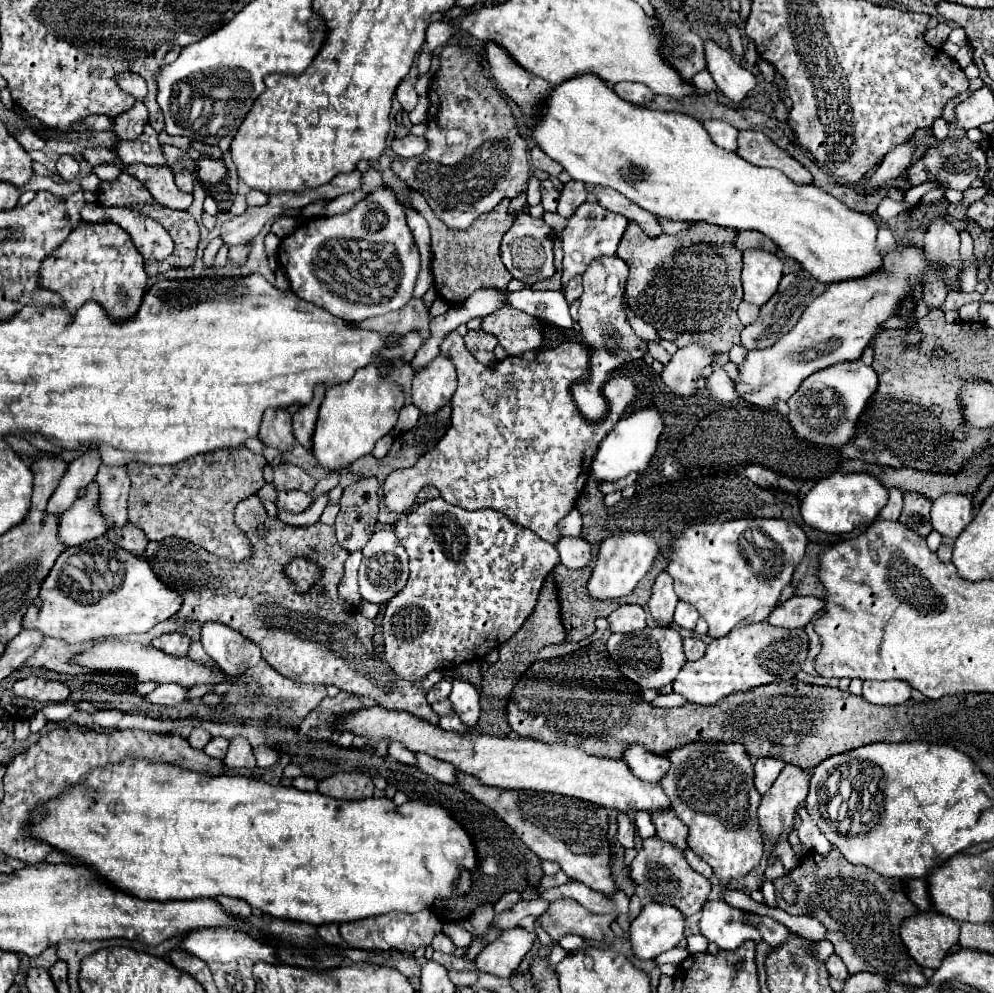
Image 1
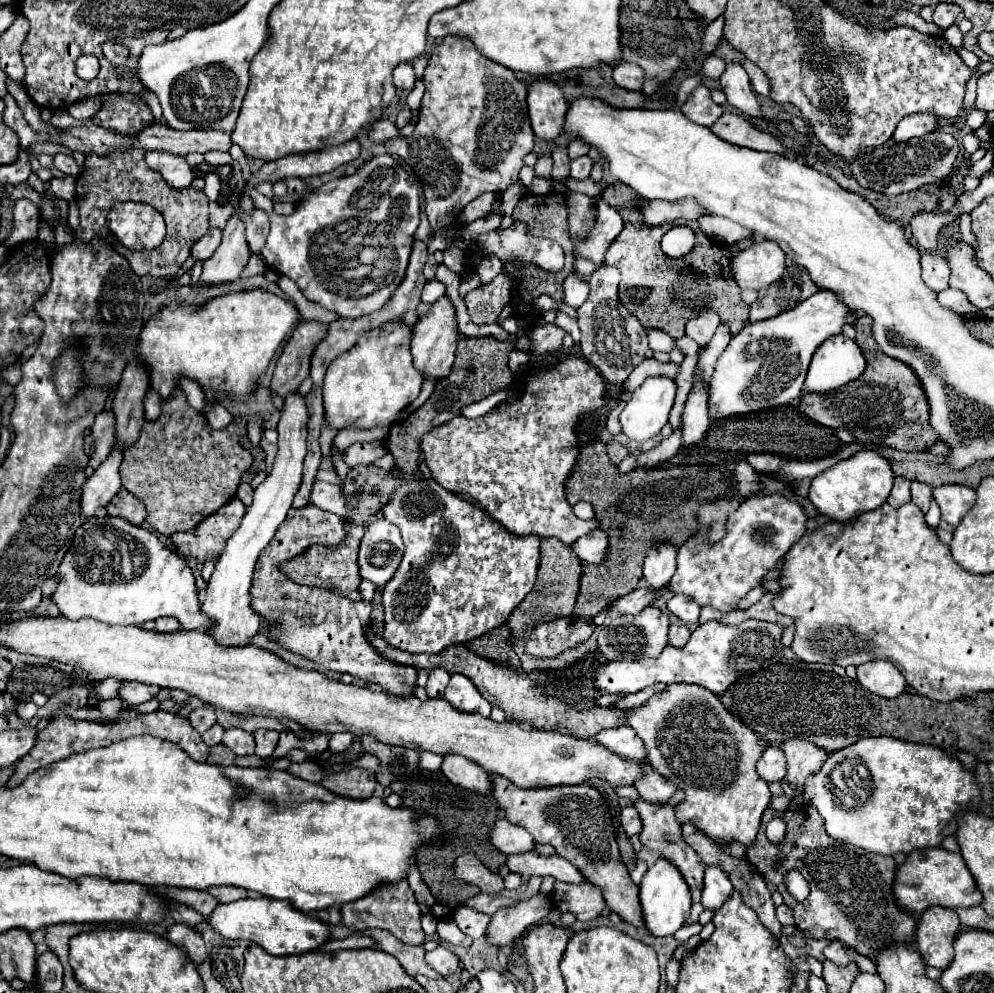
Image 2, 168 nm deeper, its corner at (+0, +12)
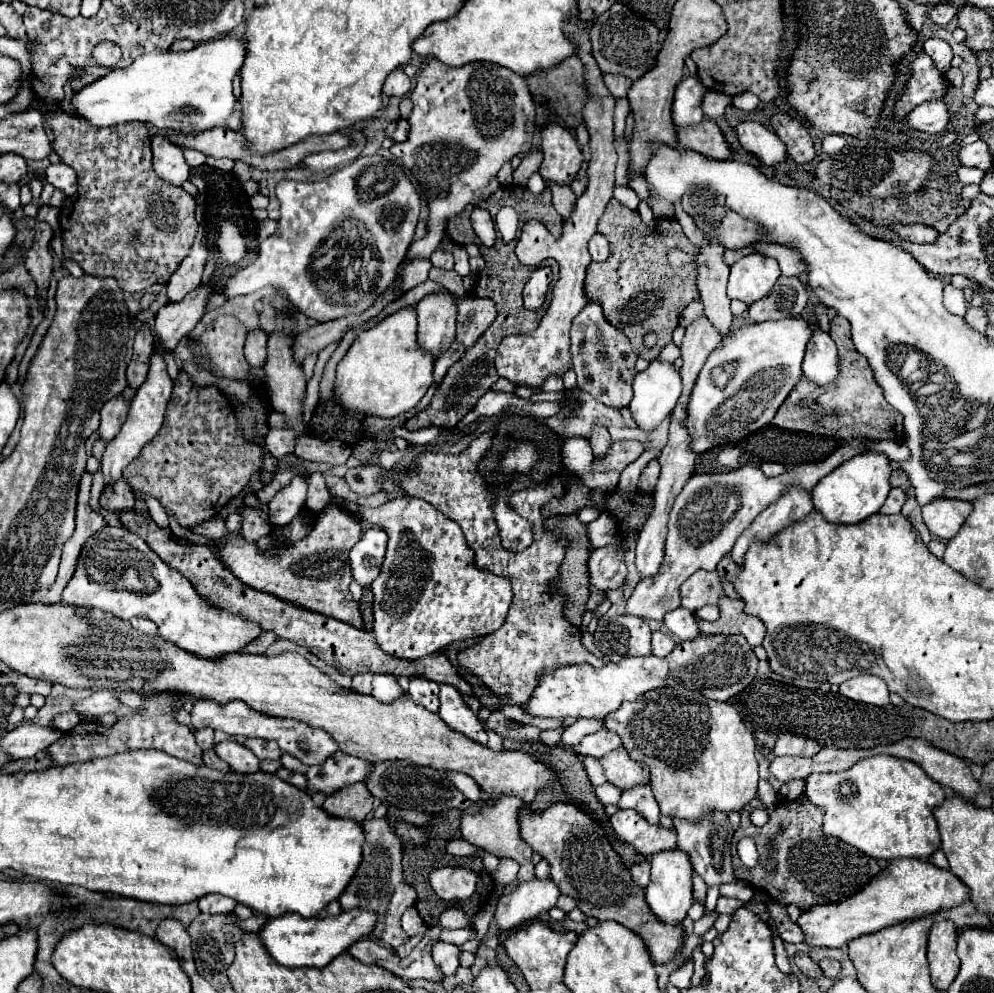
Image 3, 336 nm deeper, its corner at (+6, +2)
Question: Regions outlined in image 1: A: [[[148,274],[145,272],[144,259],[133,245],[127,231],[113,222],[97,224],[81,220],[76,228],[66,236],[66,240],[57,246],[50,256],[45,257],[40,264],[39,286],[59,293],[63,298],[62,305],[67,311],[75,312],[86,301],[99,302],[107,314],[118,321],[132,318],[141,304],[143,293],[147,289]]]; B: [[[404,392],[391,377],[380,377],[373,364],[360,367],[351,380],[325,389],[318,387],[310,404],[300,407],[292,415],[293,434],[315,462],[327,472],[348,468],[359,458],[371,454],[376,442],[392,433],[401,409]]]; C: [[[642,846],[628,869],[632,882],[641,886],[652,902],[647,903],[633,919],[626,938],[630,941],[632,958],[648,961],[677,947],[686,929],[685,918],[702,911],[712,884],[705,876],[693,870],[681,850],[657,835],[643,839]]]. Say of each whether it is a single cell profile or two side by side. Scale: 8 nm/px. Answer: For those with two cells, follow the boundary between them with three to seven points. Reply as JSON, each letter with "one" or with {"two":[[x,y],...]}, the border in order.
{"A":"one","B":{"two":[[326,389],[317,411],[316,422],[310,438],[310,450]]},"C":{"two":[[652,902],[657,901],[661,904],[671,905],[685,917]]}}

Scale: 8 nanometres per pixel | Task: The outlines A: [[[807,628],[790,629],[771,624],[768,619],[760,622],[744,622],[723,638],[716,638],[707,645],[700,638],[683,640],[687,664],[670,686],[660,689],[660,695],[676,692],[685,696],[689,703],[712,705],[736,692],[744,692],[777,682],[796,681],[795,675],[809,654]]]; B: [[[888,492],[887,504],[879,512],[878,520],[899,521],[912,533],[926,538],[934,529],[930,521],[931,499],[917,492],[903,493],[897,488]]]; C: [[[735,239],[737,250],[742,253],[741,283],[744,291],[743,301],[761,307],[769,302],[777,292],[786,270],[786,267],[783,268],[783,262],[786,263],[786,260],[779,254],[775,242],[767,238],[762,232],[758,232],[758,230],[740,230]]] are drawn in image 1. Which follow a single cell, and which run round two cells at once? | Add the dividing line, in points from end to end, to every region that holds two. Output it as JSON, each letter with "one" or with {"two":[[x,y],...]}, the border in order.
{"A":{"two":[[707,645],[699,659],[688,661]]},"B":{"two":[[904,493],[902,496],[902,508],[898,517],[899,520]]},"C":{"two":[[742,253],[746,249],[756,247],[778,253]]}}

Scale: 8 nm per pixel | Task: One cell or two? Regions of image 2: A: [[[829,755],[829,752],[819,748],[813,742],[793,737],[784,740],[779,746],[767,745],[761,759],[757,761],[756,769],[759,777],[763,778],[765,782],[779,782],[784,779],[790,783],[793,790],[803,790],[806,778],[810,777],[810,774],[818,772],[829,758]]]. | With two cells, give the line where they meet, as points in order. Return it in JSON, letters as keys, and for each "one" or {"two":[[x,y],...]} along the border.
{"A":{"two":[[779,745],[785,756],[786,774],[784,779]]}}

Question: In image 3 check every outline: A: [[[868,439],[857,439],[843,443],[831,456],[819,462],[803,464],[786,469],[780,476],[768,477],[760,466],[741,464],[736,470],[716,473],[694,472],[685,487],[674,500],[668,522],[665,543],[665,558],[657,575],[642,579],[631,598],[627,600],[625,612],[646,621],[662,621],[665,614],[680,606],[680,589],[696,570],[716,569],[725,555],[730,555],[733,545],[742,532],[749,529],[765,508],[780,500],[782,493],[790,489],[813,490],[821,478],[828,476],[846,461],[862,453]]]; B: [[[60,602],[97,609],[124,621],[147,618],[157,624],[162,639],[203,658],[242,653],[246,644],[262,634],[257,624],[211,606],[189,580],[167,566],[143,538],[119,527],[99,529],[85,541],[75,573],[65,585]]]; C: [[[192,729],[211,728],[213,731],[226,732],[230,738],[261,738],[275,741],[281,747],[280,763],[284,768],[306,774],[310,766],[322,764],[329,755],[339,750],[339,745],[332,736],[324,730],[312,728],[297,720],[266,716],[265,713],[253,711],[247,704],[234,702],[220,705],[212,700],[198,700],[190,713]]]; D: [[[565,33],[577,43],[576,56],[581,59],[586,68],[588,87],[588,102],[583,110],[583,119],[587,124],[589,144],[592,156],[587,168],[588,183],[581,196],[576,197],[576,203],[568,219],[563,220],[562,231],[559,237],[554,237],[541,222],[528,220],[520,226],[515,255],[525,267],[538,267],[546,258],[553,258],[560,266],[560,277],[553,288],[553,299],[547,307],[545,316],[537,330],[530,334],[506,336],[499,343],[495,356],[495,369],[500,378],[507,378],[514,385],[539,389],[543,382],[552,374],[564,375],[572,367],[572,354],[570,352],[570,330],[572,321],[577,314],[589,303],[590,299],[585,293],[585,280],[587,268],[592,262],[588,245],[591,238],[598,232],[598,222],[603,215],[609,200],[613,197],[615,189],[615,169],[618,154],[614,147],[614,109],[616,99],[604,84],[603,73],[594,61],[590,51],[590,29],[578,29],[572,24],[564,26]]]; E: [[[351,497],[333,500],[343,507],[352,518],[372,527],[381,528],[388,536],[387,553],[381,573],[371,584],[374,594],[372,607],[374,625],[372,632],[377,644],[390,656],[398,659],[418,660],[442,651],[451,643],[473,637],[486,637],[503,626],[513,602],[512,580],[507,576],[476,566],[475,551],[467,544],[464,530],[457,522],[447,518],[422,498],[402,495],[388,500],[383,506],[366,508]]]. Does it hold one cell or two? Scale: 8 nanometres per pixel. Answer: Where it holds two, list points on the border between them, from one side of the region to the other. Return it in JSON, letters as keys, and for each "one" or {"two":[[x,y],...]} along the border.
{"A":"one","B":"one","C":{"two":[[282,753],[286,752],[296,757],[308,767]]},"D":"one","E":"one"}

